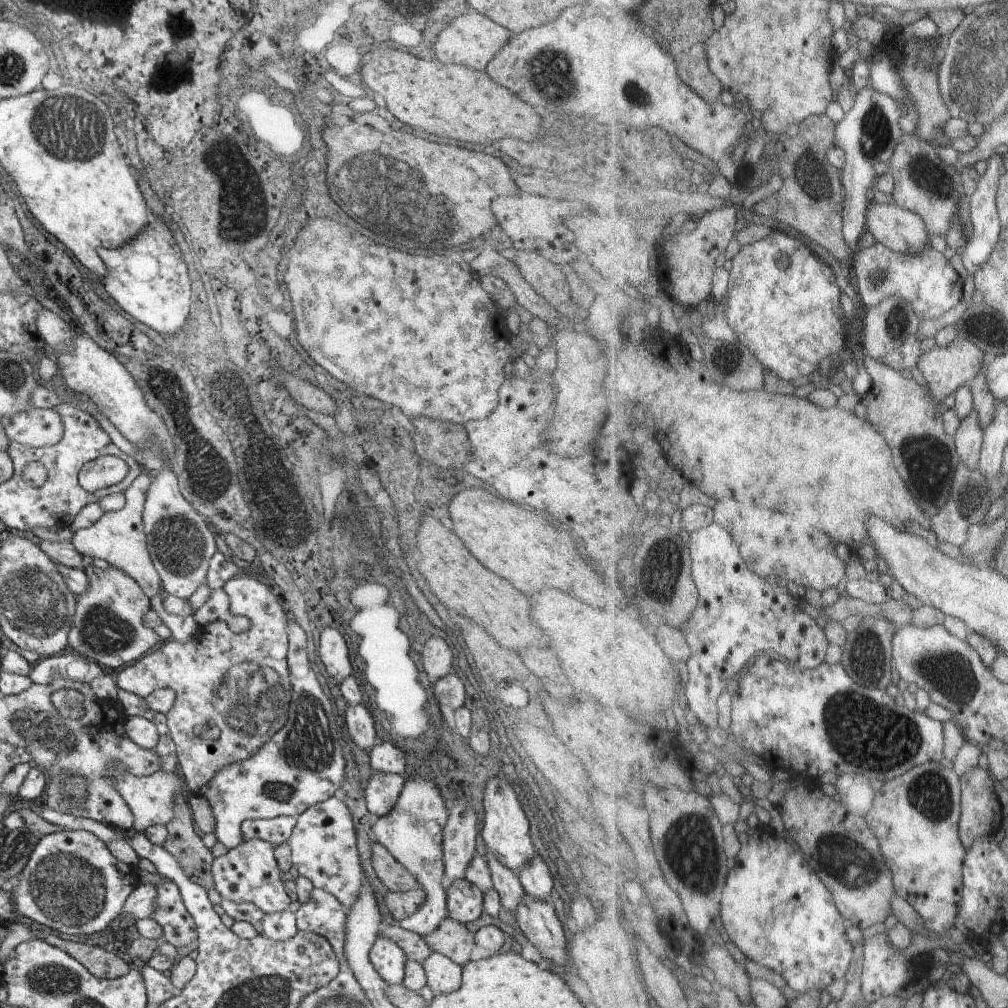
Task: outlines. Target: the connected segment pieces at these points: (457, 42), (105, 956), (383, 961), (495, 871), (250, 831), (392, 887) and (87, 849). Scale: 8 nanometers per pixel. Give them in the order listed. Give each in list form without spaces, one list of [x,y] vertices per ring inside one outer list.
[[[470,10],[464,16],[454,18],[438,36],[438,42],[434,46],[436,58],[440,62],[454,62],[454,64],[466,64],[474,70],[485,71],[490,60],[506,46],[512,37],[512,33],[503,26],[496,24],[491,18],[480,14],[478,11]]]
[[[25,926],[26,928],[30,929],[30,932],[32,932],[36,938],[43,940],[44,942],[47,942],[48,944],[51,944],[52,946],[58,947],[64,952],[67,952],[72,956],[72,958],[75,958],[92,974],[92,976],[95,976],[99,979],[114,979],[114,978],[120,978],[120,976],[124,976],[124,974],[128,974],[130,970],[133,967],[133,963],[127,959],[127,957],[121,953],[116,954],[110,951],[106,951],[104,948],[101,948],[101,946],[93,946],[90,944],[84,944],[82,942],[74,942],[74,940],[63,940],[59,935],[56,936],[56,934],[47,934],[44,931],[36,930],[30,928],[30,926]]]
[[[378,935],[370,949],[369,958],[385,985],[389,988],[402,987],[407,958],[394,940]]]
[[[487,850],[485,857],[493,880],[493,888],[500,896],[502,908],[514,913],[514,910],[522,904],[525,894],[518,873],[512,872],[506,864],[502,864],[490,850]]]
[[[281,815],[273,819],[246,820],[241,826],[243,840],[262,839],[270,842],[273,847],[280,846],[290,838],[296,822],[297,817],[293,815]]]
[[[373,841],[371,851],[372,866],[376,876],[386,886],[385,891],[407,892],[420,888],[416,878],[388,852],[387,848]]]
[[[61,829],[58,832],[43,836],[38,844],[34,847],[34,850],[31,852],[30,858],[24,867],[24,870],[20,873],[20,878],[18,878],[18,884],[12,890],[12,902],[15,908],[15,912],[18,914],[19,918],[26,920],[34,920],[38,924],[44,924],[52,930],[56,930],[57,933],[62,934],[62,938],[74,938],[74,935],[80,934],[94,934],[94,932],[100,932],[108,926],[116,925],[118,920],[122,917],[124,910],[124,903],[126,899],[136,890],[139,884],[139,877],[137,873],[138,868],[133,866],[128,866],[128,864],[123,864],[118,858],[116,858],[107,847],[107,844],[104,843],[100,838],[96,837],[94,833],[90,833],[85,830],[69,830]]]

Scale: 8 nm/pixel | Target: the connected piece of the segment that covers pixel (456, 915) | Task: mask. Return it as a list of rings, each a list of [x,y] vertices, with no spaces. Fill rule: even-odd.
[[[468,879],[456,880],[446,892],[448,916],[462,924],[478,920],[483,911],[483,894]]]

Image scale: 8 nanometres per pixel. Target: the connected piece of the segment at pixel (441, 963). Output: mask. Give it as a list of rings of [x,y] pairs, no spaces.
[[[432,953],[423,962],[427,985],[434,995],[456,992],[462,984],[462,967],[440,953]]]

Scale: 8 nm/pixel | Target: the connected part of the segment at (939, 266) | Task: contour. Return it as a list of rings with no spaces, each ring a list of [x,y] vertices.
[[[876,243],[859,252],[856,260],[857,278],[859,280],[859,300],[869,308],[878,306],[886,298],[898,294],[915,305],[921,318],[940,318],[953,308],[960,306],[965,298],[967,278],[956,270],[952,260],[934,248],[912,256],[892,250],[884,243]]]

